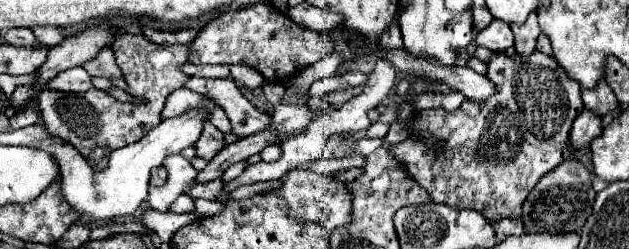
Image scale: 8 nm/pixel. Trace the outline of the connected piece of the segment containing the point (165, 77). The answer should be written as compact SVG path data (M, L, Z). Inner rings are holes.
M123 34L113 40L111 50L115 52L115 60L119 62L121 74L127 80L127 92L133 98L145 98L143 102L121 104L97 88L91 88L83 94L67 94L53 90L43 90L39 94L39 110L45 118L47 130L55 136L61 136L65 142L71 142L77 150L97 148L105 144L105 148L113 152L125 144L141 140L151 128L161 122L161 110L165 106L167 96L189 80L189 76L179 70L179 66L187 62L187 46L157 46L151 44L143 34Z

